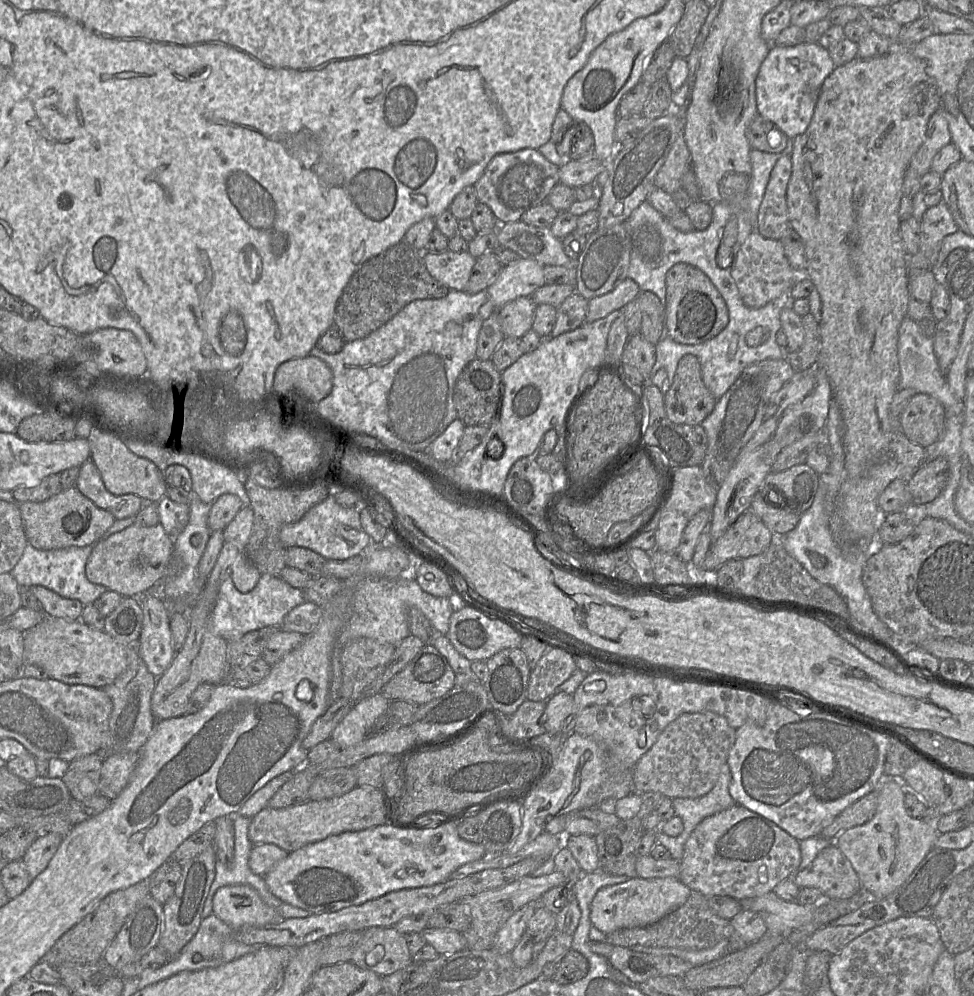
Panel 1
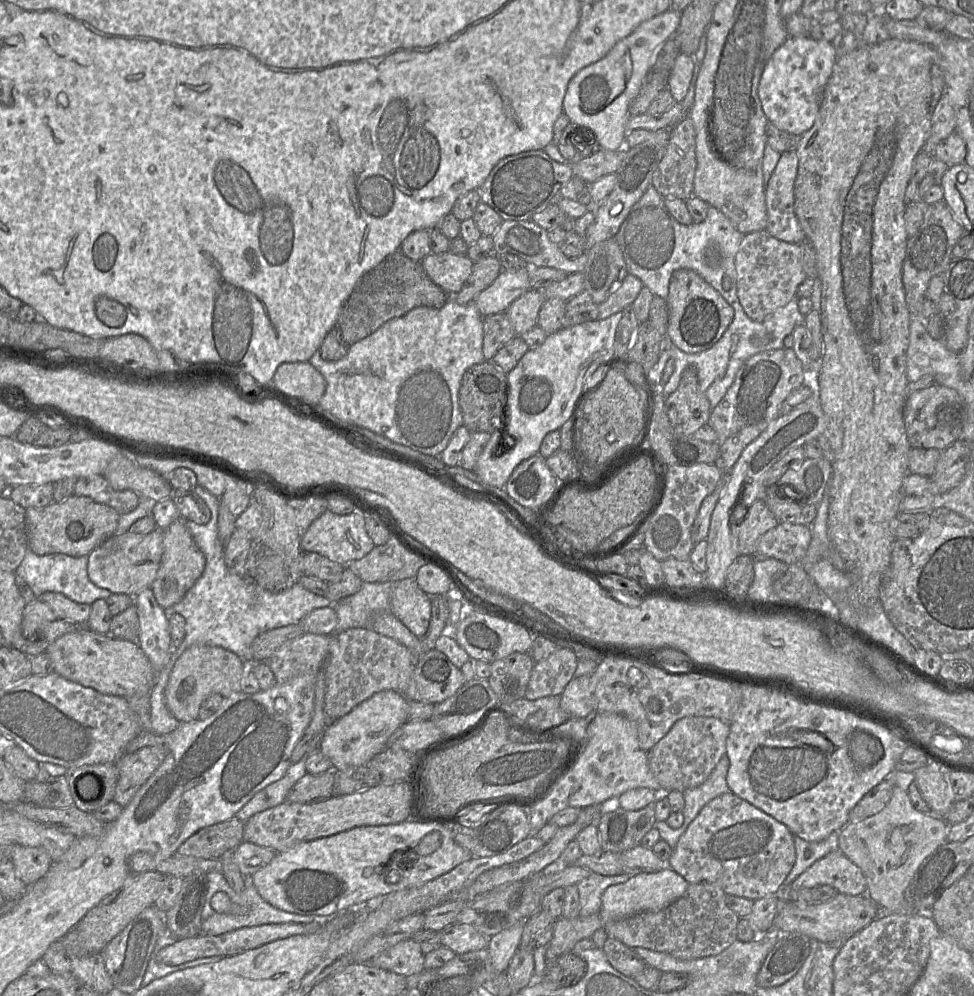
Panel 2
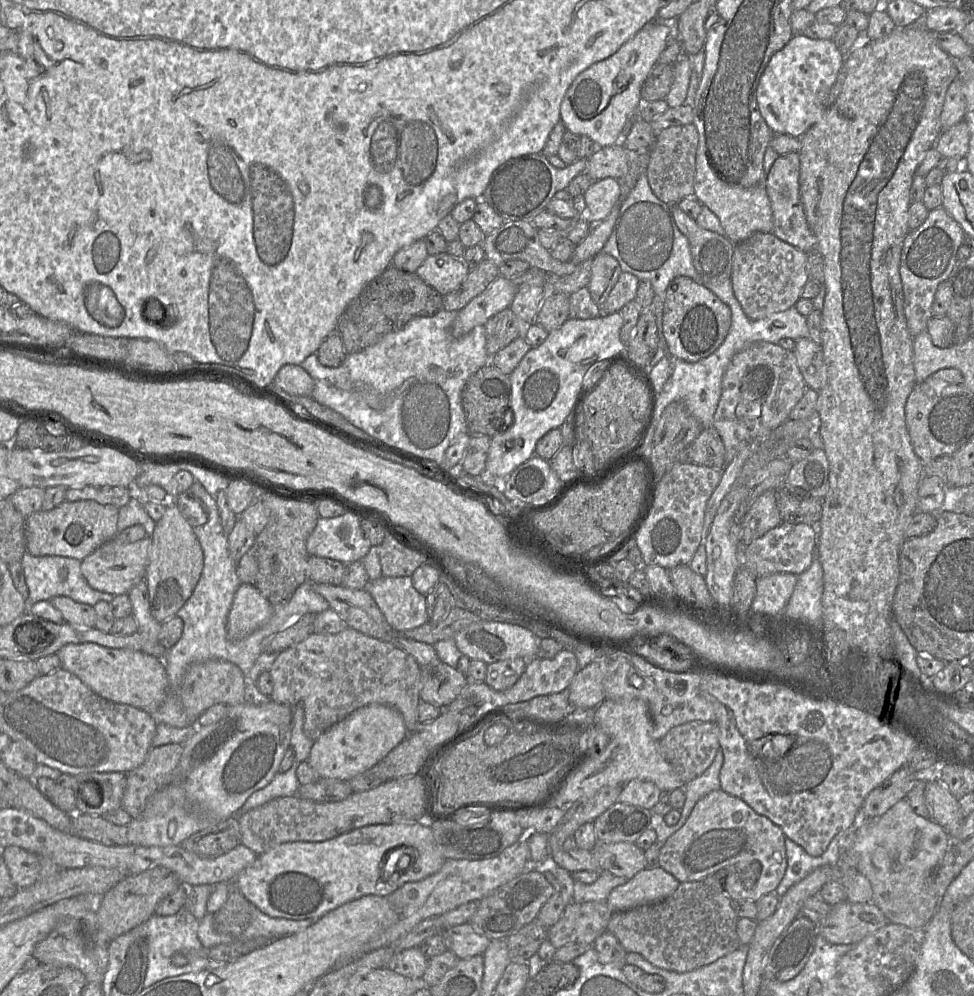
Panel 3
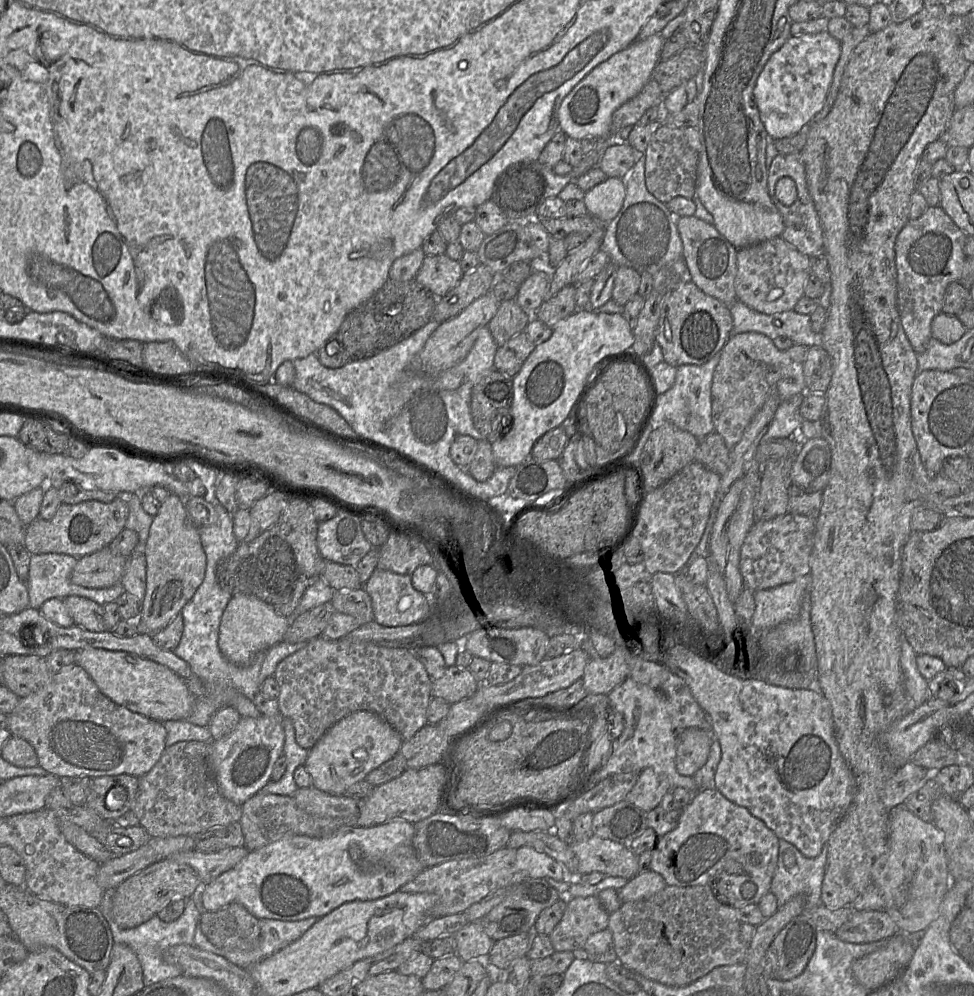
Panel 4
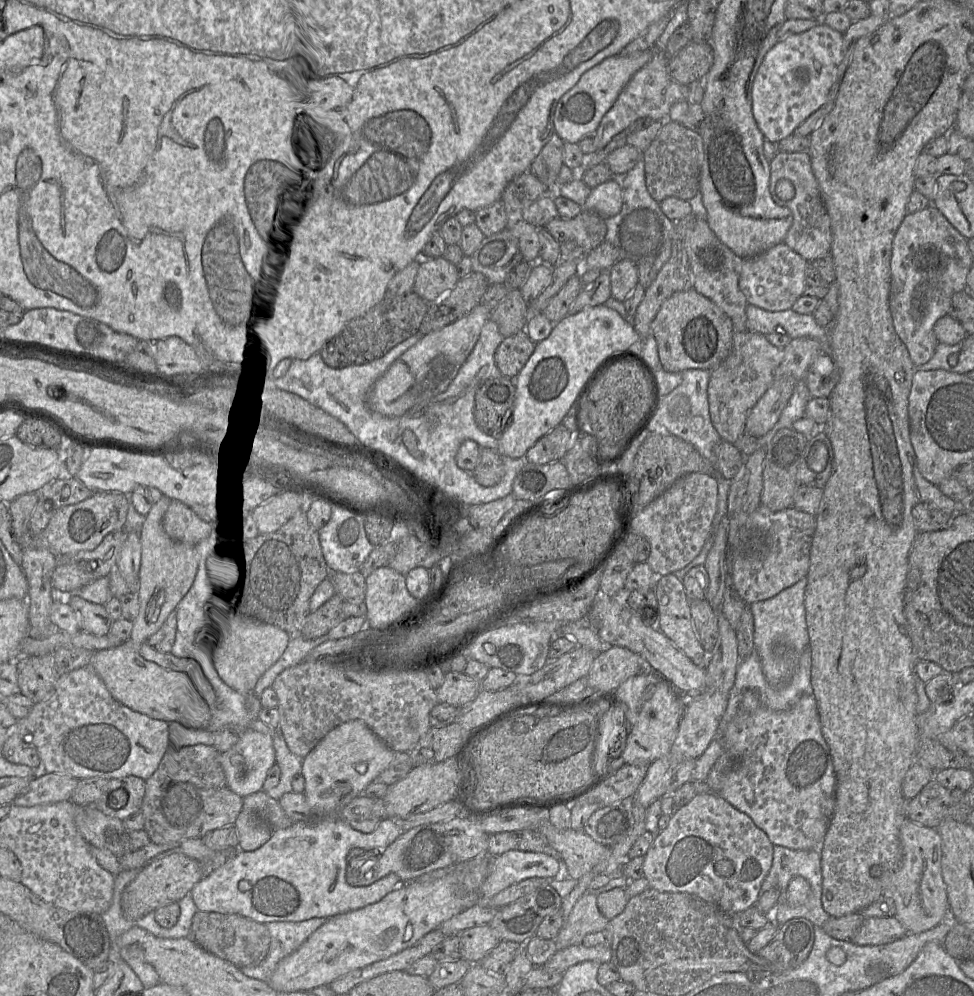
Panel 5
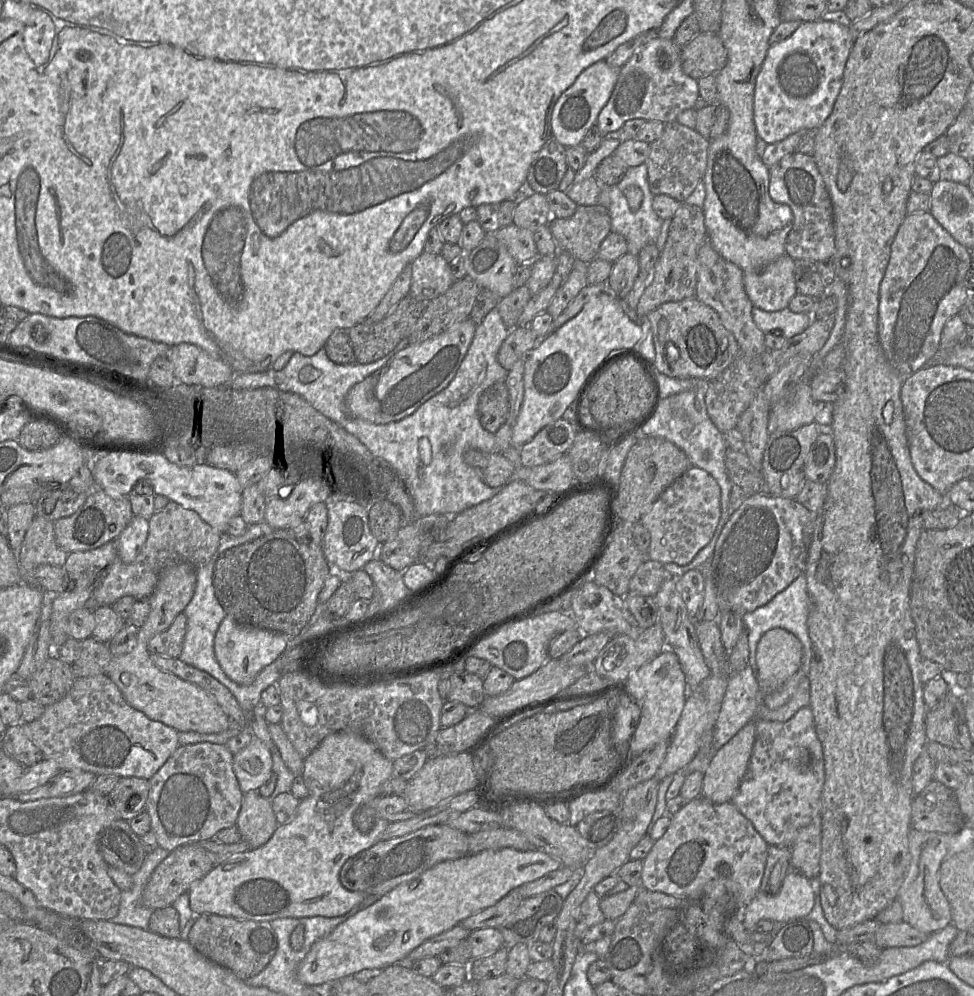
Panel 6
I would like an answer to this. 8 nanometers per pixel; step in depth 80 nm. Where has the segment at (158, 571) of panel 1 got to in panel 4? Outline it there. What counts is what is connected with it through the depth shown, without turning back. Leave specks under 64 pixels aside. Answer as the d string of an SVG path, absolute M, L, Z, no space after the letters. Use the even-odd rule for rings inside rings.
M108 546L80 557L71 573L71 582L86 588L111 587L120 582L127 558L113 553Z

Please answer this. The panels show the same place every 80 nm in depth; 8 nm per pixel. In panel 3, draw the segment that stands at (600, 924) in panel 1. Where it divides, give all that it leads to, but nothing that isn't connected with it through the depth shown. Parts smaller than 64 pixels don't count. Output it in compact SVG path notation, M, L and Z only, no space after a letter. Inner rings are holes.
M661 867L644 869L625 884L615 887L606 903L614 912L623 912L632 908L661 902L671 896L680 886L680 882Z

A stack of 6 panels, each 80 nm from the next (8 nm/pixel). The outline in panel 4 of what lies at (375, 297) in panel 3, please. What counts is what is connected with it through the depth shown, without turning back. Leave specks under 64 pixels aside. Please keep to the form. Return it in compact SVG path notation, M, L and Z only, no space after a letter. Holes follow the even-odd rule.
M388 279L366 301L349 312L338 329L350 360L371 357L409 337L432 318L437 299L415 280L396 282Z

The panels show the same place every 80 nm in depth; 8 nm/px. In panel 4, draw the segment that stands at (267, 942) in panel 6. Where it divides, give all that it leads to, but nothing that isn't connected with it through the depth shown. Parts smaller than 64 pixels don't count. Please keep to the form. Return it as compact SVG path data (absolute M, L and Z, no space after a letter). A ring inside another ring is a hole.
M239 903L228 904L215 912L202 912L199 927L217 948L251 951L260 943L259 920Z

